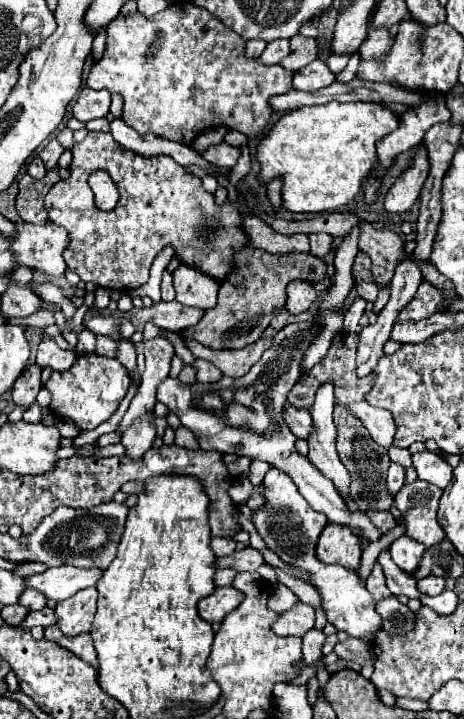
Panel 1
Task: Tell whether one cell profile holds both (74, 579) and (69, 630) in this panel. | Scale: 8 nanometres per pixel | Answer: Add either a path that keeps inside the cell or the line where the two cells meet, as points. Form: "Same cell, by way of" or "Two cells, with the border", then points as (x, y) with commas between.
Two cells, with the border (58, 602), (62, 602), (62, 600), (67, 600), (68, 598), (75, 596), (78, 592), (80, 592), (80, 590), (96, 587)

